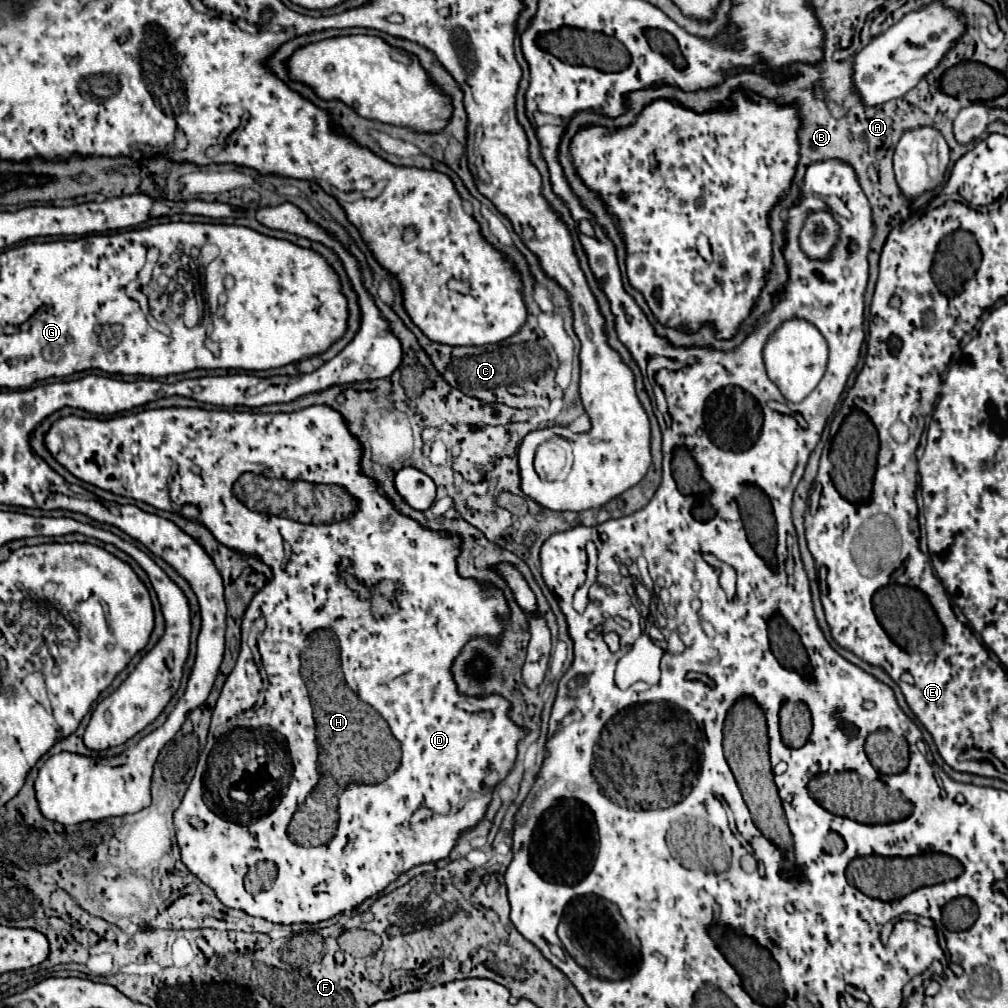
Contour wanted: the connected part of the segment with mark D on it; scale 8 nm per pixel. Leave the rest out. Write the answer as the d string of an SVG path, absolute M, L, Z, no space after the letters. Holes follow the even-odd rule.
M321 404L291 414L159 408L109 420L67 416L51 426L45 436L45 444L57 462L61 462L73 476L103 490L179 514L183 514L181 510L185 506L197 506L199 514L189 516L191 520L205 524L211 534L227 548L249 556L259 556L273 570L273 580L255 594L255 600L249 602L243 614L241 652L233 672L225 680L211 718L209 732L213 734L213 742L207 742L197 774L189 784L181 806L175 810L181 860L191 874L213 888L221 904L277 924L329 920L383 892L393 880L399 878L399 874L407 872L409 868L447 858L457 844L457 838L483 820L491 802L491 792L515 766L517 744L523 740L523 736L527 736L527 730L519 728L507 716L511 704L507 704L503 696L485 696L483 700L459 696L455 680L451 680L451 660L455 660L459 648L463 648L463 644L473 637L490 636L494 640L498 639L503 632L502 621L511 612L509 604L497 586L489 584L487 588L481 588L475 578L459 576L457 556L461 554L461 536L447 530L429 530L417 520L399 514L393 502L381 494L377 480L361 472L363 448L349 432L347 420L343 420L337 410ZM67 438L75 438L79 442L79 452L75 456L69 456L63 448ZM195 466L201 466L201 476L191 472ZM243 472L263 472L265 476L307 480L315 484L339 484L359 500L359 510L343 522L325 526L301 524L289 518L261 514L249 510L233 492L233 484L243 476ZM343 558L350 559L348 573L356 575L364 586L372 587L379 580L401 582L401 592L397 594L399 612L375 618L369 604L372 600L357 598L357 594L351 592L345 578L339 574L337 566ZM317 628L329 628L337 634L341 642L341 666L349 688L387 720L393 736L401 742L403 758L401 768L381 784L349 784L345 790L341 790L339 826L337 820L323 822L323 818L317 818L317 814L309 812L309 836L293 836L291 842L287 836L289 820L321 778L317 772L313 707L308 689L299 674L305 640ZM239 768L277 768L277 772L273 770L267 776L265 788L269 796L259 800L261 806L249 808L249 800L243 800L241 804L229 804L233 798L231 792L225 790L225 784L235 786L233 774Z

